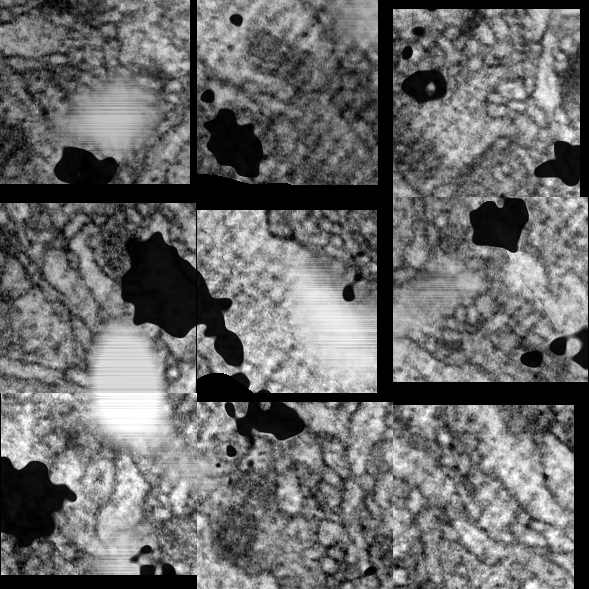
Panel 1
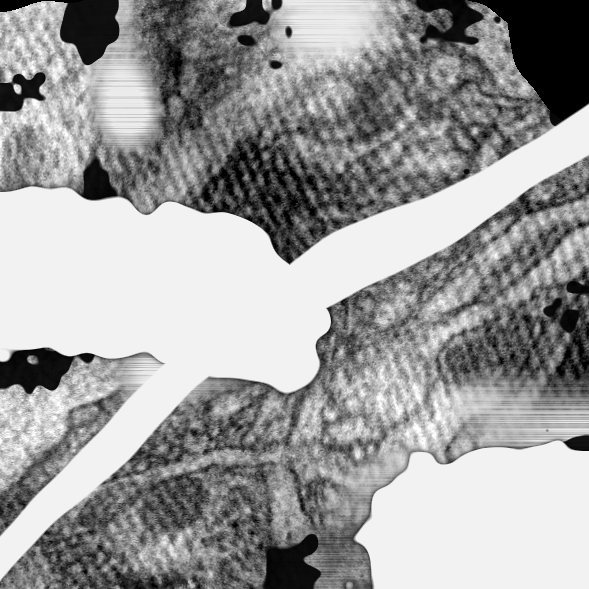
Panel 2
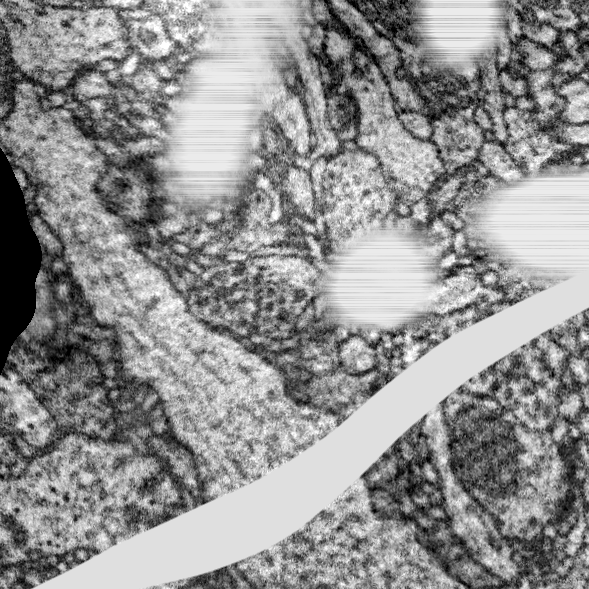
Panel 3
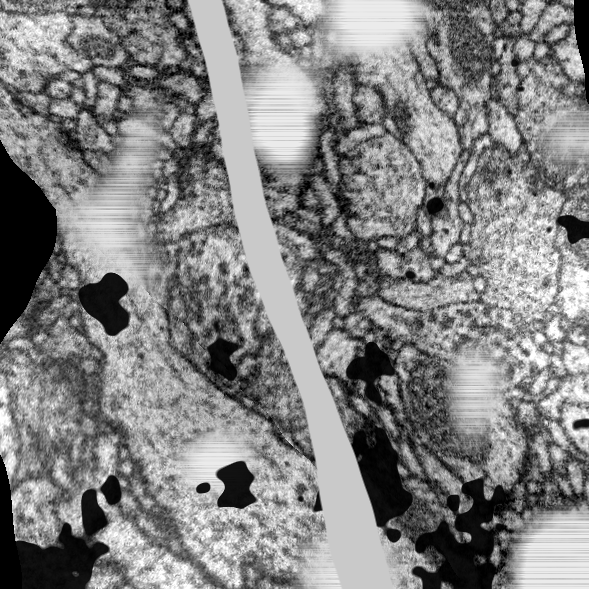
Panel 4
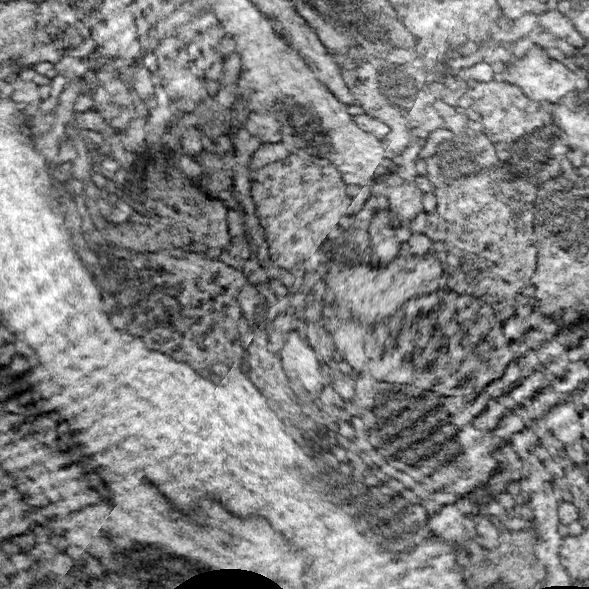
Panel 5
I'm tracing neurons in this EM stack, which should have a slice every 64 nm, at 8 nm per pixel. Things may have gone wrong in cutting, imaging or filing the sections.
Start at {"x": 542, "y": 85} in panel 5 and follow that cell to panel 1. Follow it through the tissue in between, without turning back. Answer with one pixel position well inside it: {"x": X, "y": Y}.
{"x": 563, "y": 475}

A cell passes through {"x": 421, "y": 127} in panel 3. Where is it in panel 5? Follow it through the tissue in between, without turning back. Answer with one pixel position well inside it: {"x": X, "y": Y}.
{"x": 371, "y": 125}

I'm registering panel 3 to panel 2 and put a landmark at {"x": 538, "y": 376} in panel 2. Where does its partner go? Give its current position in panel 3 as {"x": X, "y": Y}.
{"x": 368, "y": 35}

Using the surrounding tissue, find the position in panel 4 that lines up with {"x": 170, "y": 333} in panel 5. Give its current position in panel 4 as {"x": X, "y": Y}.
{"x": 199, "y": 328}

